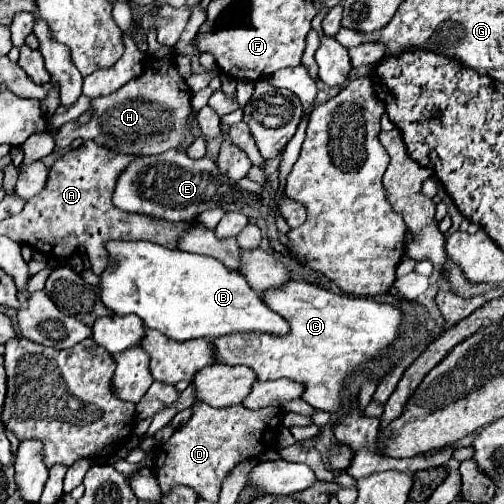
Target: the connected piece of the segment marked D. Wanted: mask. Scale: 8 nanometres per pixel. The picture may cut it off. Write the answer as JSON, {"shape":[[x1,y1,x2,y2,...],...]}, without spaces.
{"shape":[[195,403,191,409,191,419,179,429,175,429,169,441,161,443,155,455,153,473,159,481,163,495,169,493,175,485,187,485,201,499,217,503,223,481,229,475,229,471,237,463,245,459,255,459,271,447,275,431,281,425,283,411,277,407,253,411,243,405,215,409,205,403]]}

